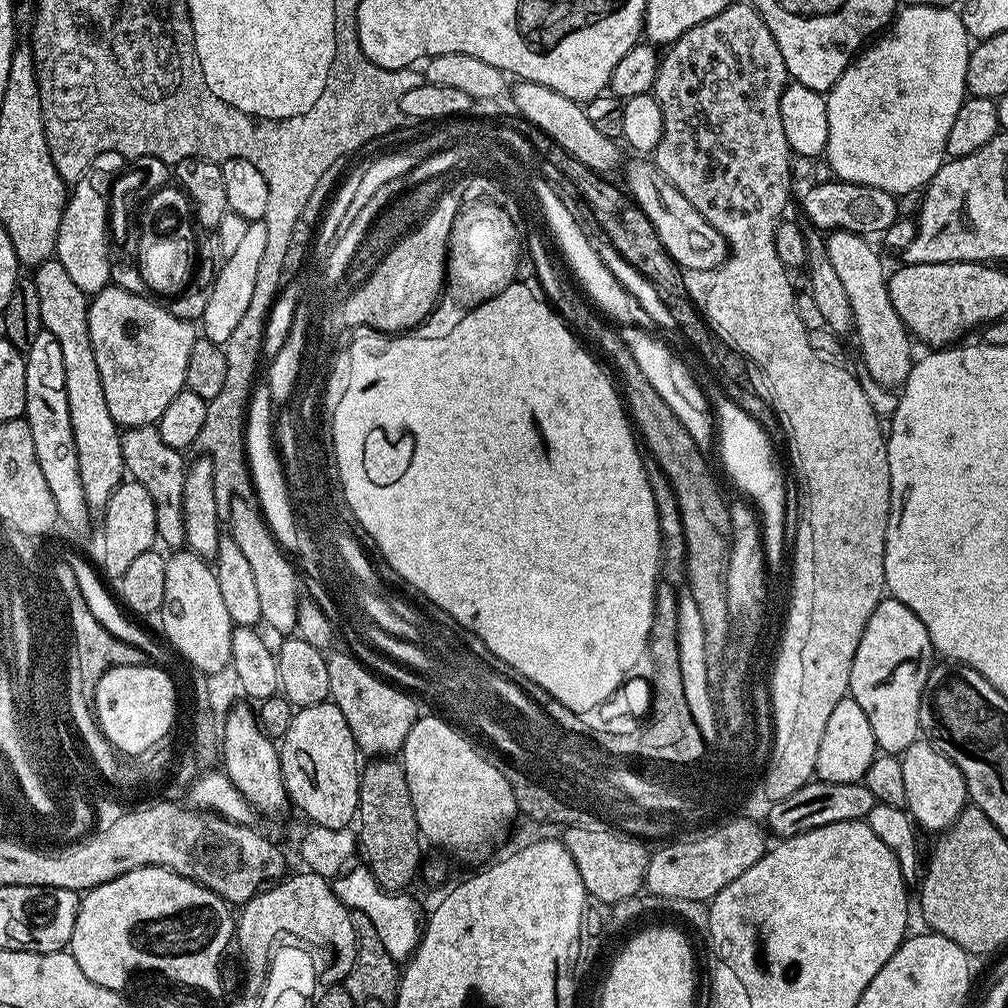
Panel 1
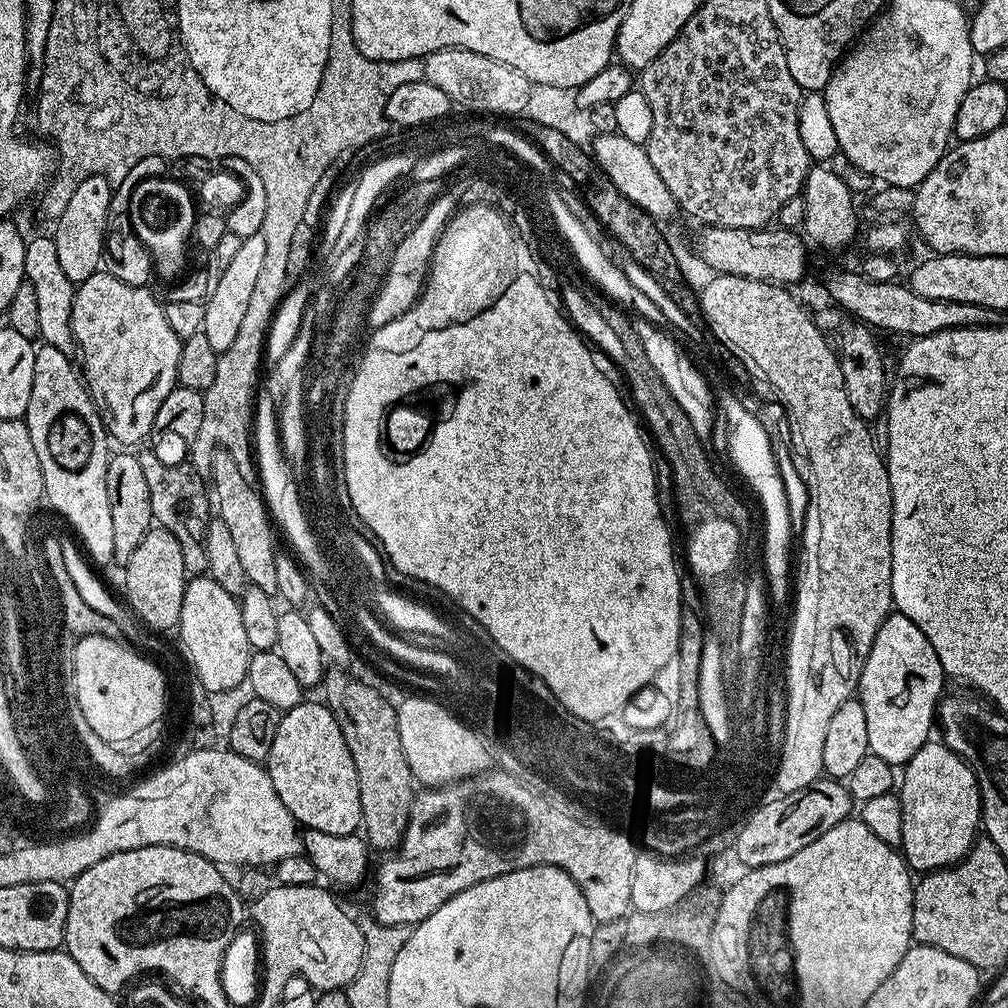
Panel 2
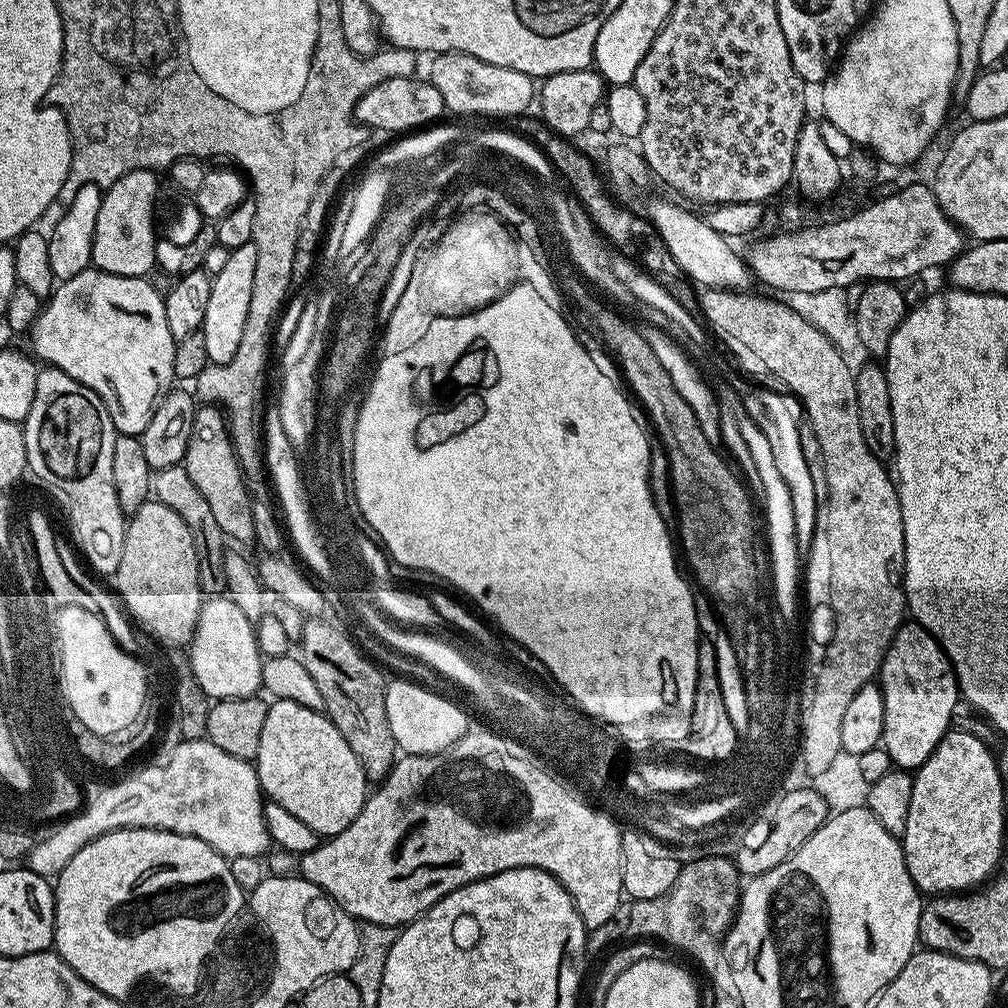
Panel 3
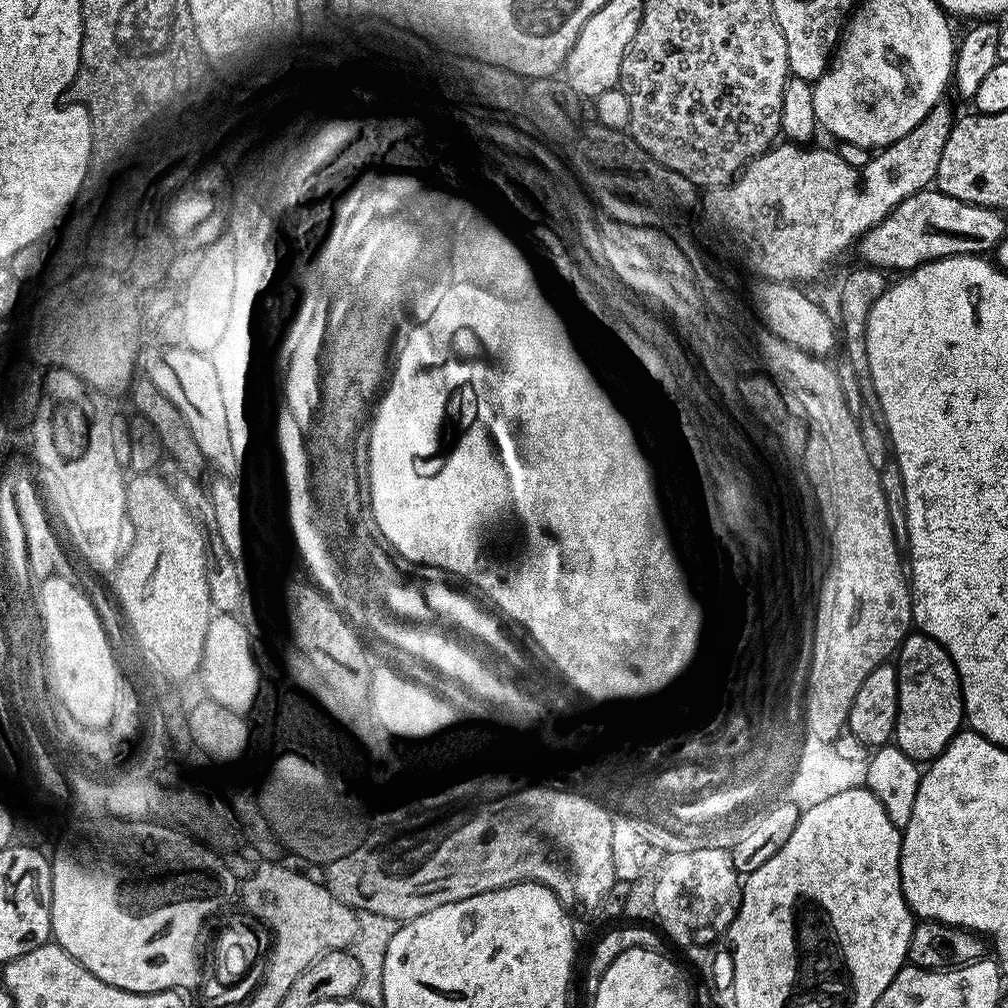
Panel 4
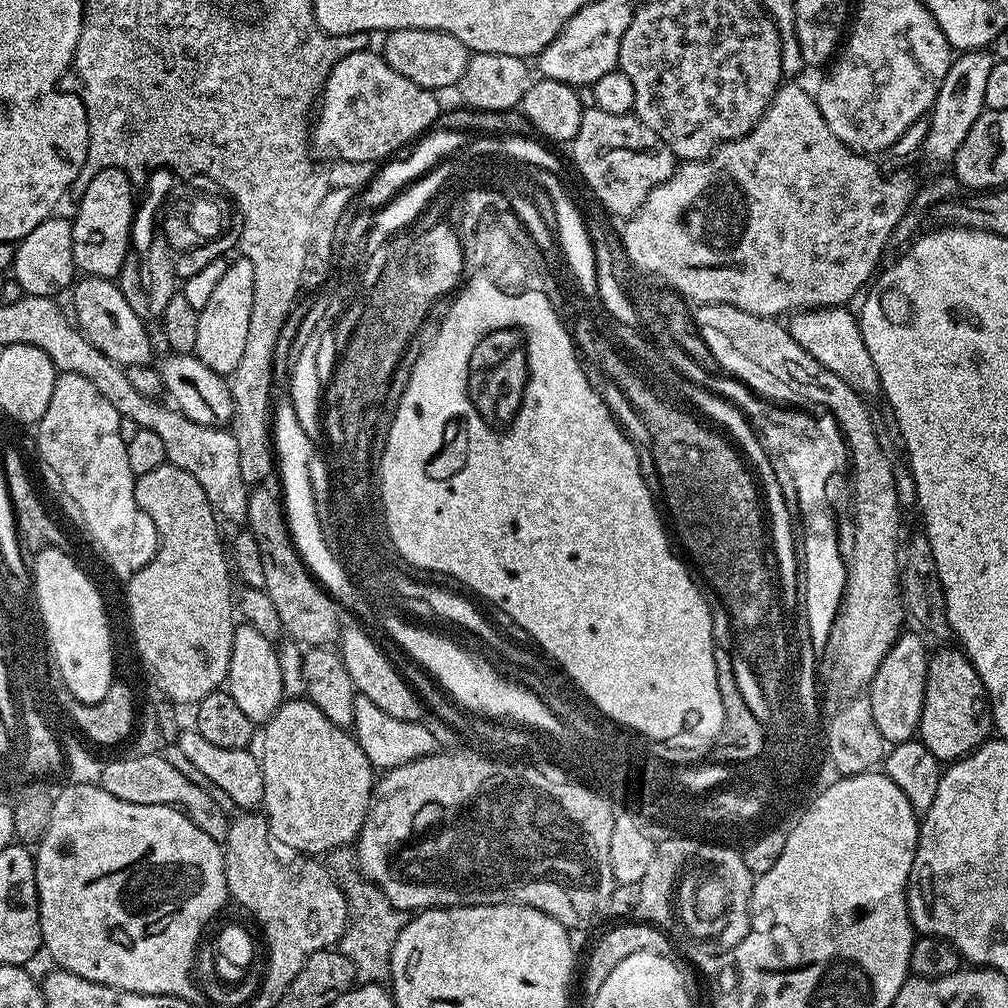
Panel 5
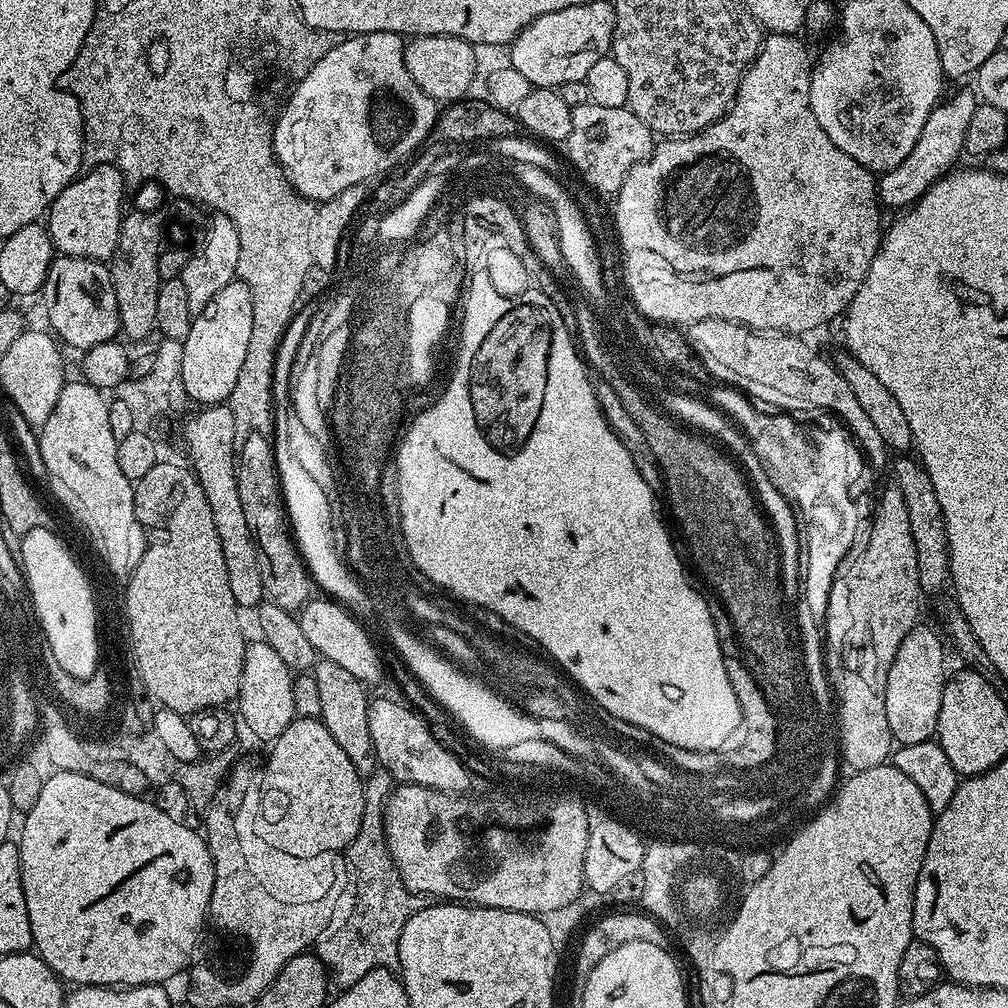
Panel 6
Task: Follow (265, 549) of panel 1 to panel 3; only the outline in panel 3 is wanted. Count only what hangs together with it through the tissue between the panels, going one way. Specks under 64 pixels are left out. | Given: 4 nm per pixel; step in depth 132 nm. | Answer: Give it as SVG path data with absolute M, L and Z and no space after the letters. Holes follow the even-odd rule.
M212 404L197 407L193 430L182 463L186 474L190 474L190 478L194 481L194 486L202 490L202 498L206 498L210 511L214 513L214 519L217 520L225 537L232 539L233 536L236 540L251 541L256 535L252 509L254 498L252 494L248 494L250 485L244 478L236 451L232 449L229 423L219 407Z

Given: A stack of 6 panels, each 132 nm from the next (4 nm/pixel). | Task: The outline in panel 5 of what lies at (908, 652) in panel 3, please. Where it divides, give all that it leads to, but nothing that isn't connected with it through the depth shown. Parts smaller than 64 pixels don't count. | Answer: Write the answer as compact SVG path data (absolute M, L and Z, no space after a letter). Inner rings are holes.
M953 648L931 653L918 729L919 740L941 762L951 762L967 756L989 739L990 729L993 727L988 692L982 686L982 678L978 678L974 666L963 651Z

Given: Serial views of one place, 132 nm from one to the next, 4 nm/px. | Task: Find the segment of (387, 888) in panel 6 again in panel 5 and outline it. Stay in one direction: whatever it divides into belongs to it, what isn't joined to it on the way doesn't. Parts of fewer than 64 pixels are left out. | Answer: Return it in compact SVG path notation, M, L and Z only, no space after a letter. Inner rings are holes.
M351 847L333 848L336 856L326 856L328 873L344 891L348 903L348 925L340 937L338 951L354 962L357 977L369 984L384 984L392 974L392 951L398 934L407 926L410 916L405 909L395 908L381 888L361 872Z

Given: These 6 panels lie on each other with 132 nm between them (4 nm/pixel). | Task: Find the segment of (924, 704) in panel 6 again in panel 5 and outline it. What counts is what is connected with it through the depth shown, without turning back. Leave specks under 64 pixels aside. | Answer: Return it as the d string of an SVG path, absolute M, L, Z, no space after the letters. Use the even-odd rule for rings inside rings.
M905 631L898 637L894 646L890 646L886 658L882 658L882 666L878 666L876 677L866 692L870 710L874 714L874 723L889 745L913 739L920 727L930 659L930 648L924 645L925 637L920 636Z

